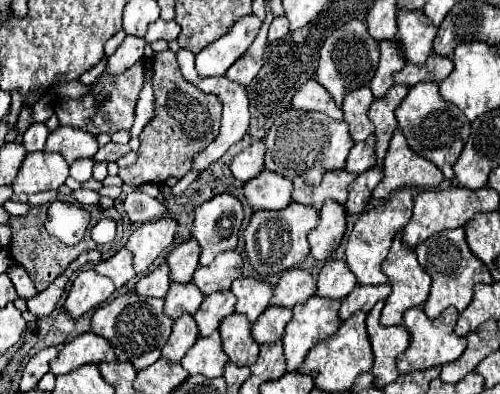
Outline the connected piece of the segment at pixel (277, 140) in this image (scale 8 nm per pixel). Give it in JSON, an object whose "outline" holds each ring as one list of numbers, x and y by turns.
{"outline":[[287,109,267,131,263,137,267,153,265,153,265,169,275,171,283,177,301,177,309,185,317,185,321,177,331,169,343,169,349,149,353,141,349,139,345,121,335,121,325,113,317,111,295,111]]}

